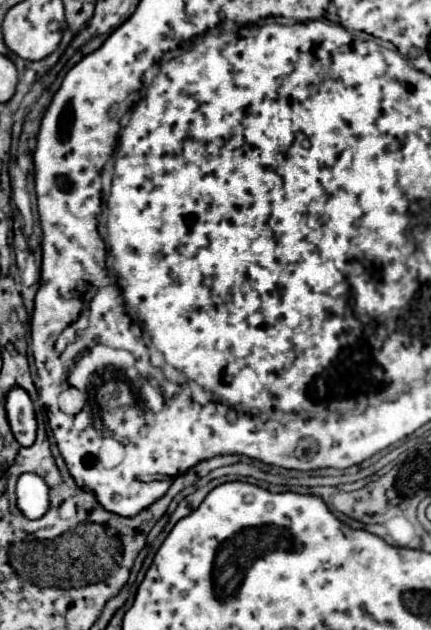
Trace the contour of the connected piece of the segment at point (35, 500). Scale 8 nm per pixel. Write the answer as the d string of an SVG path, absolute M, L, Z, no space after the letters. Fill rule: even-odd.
M22 474L18 478L16 498L18 498L18 508L26 518L42 518L50 508L48 486L36 474Z

